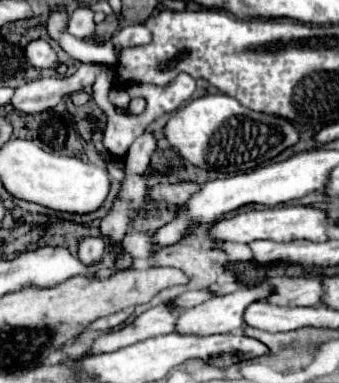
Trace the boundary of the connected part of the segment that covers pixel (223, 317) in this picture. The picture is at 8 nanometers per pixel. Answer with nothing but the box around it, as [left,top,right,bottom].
[175,284,271,336]

